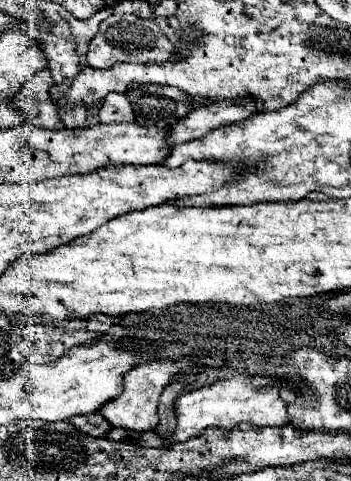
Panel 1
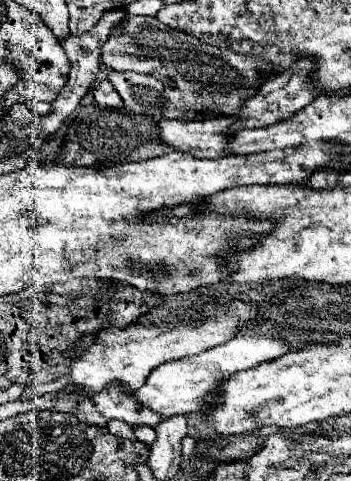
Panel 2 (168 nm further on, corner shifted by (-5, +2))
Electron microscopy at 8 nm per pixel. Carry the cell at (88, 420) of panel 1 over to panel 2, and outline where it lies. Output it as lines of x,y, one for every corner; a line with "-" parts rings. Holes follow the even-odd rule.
110,422
108,430
110,430
110,434
120,436
120,438
128,438
128,440
136,438
136,436
134,436
134,430
132,430
126,422

